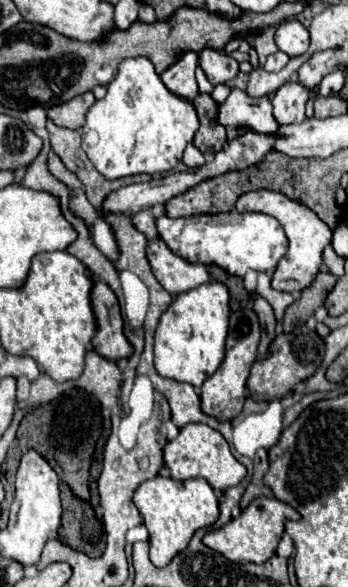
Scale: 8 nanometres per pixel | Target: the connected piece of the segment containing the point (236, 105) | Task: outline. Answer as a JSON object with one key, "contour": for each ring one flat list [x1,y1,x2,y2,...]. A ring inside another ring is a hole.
{"contour":[[233,88,225,104,219,104,219,122,225,126,247,126,255,132,273,132,277,120,273,116,271,94,261,98,251,98,243,90]]}

